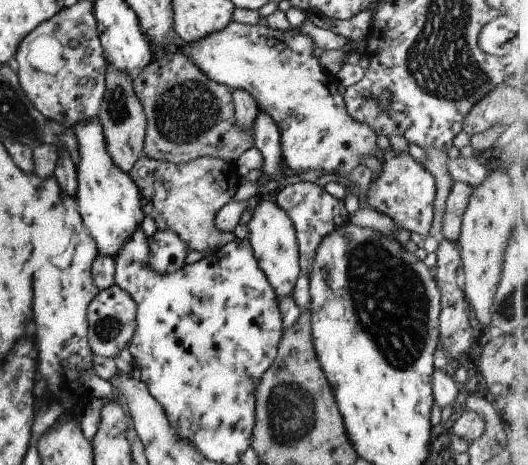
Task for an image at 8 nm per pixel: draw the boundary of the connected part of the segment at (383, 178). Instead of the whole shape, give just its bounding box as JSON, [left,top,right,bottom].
[367,149,436,235]

